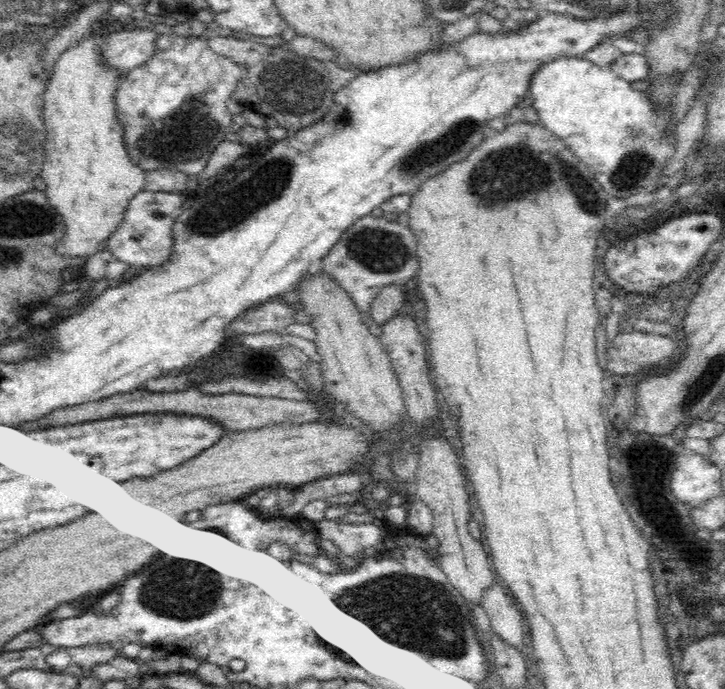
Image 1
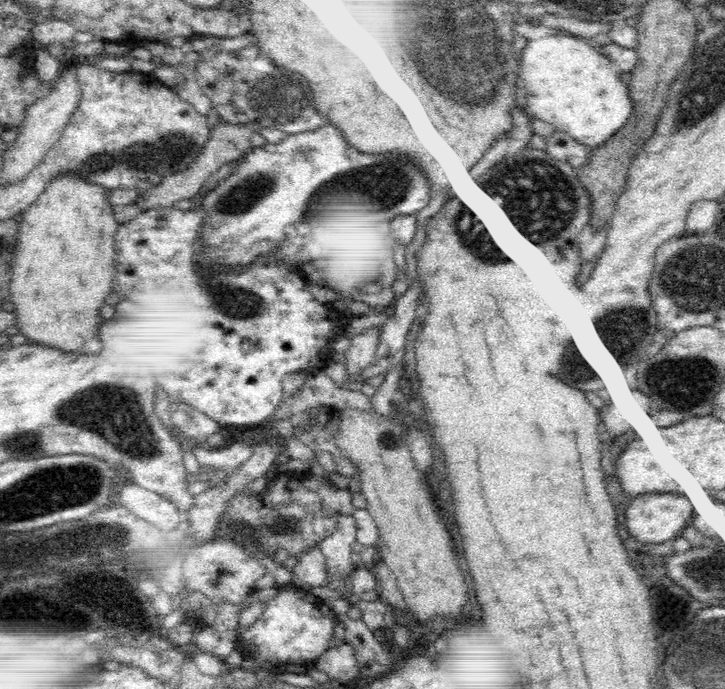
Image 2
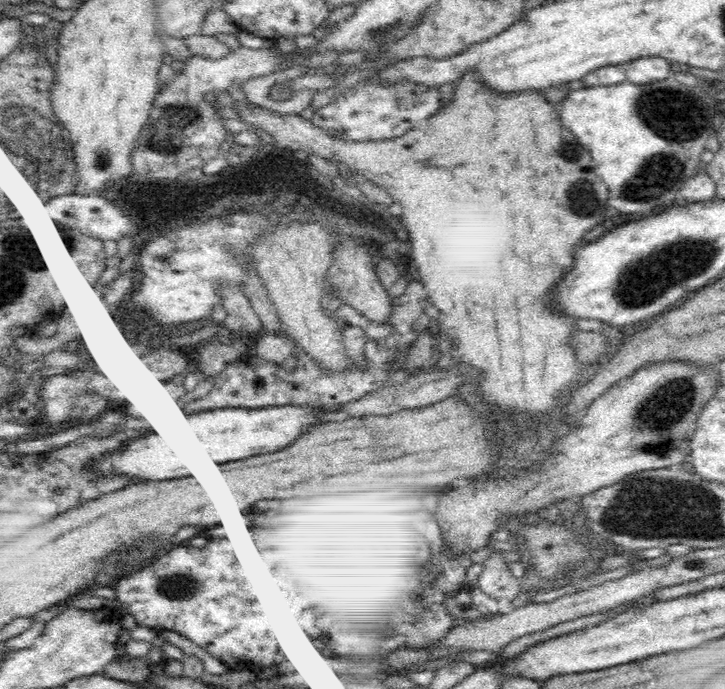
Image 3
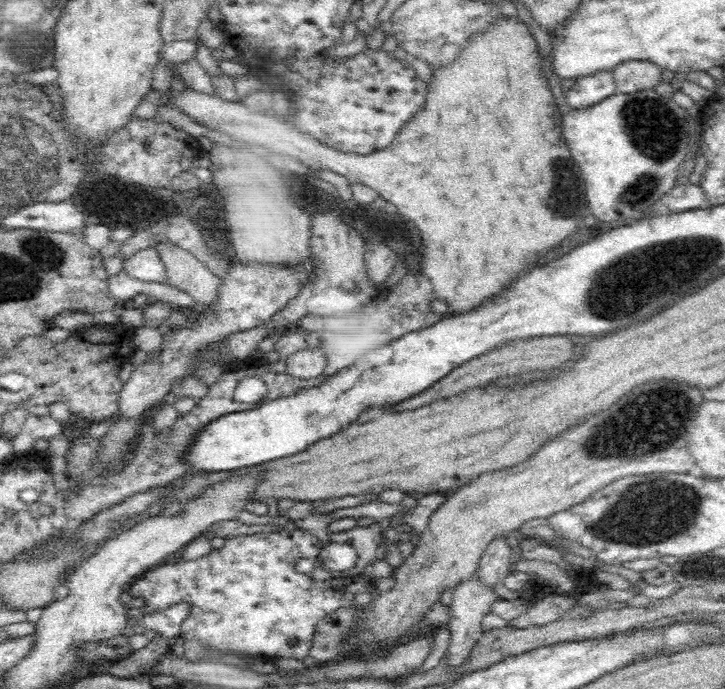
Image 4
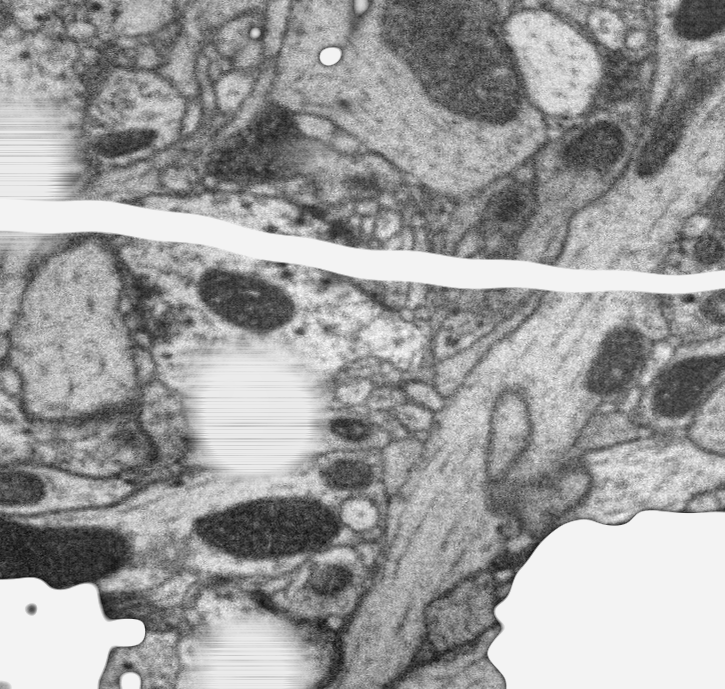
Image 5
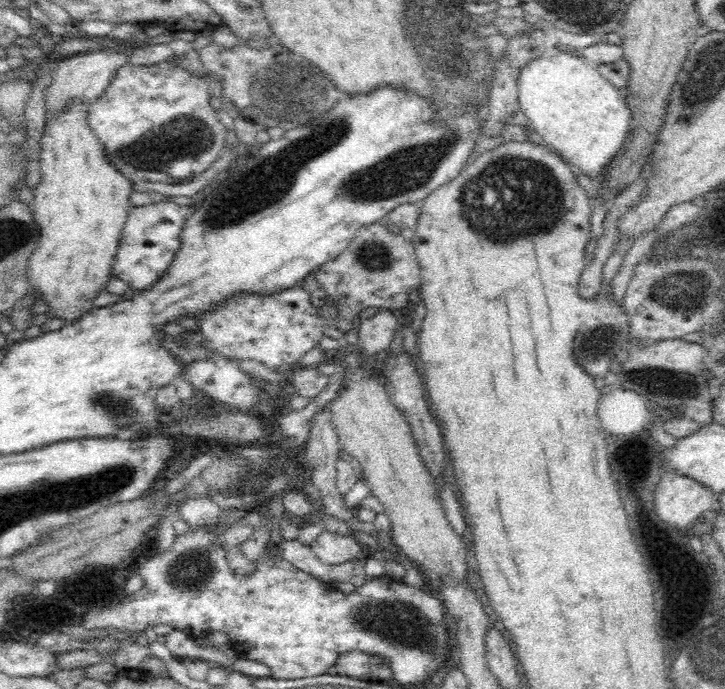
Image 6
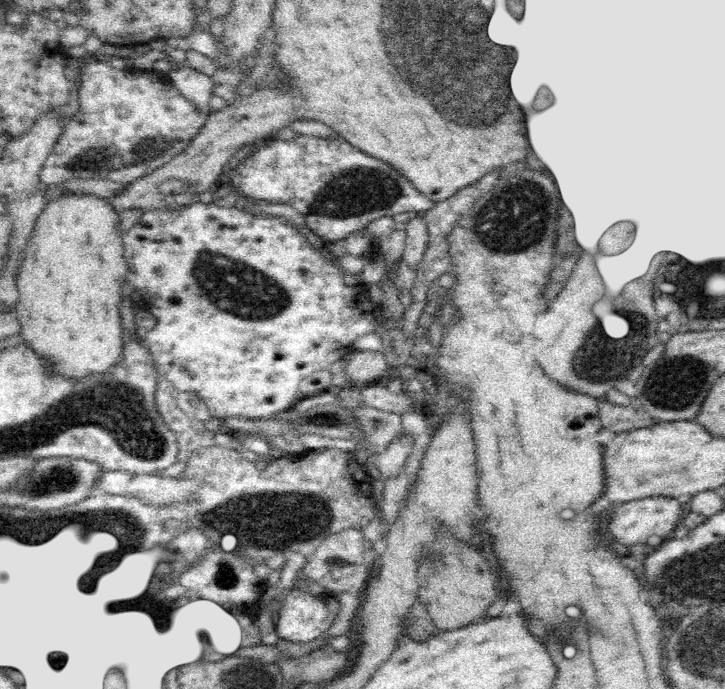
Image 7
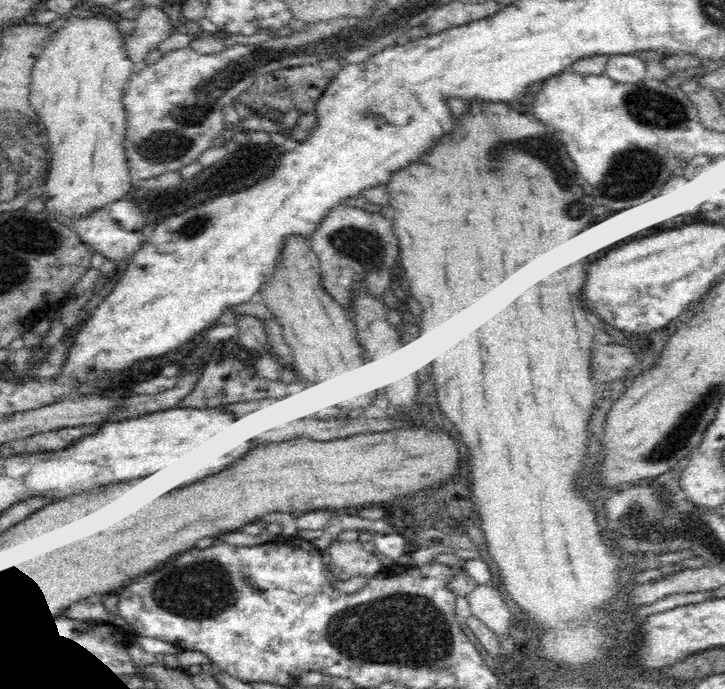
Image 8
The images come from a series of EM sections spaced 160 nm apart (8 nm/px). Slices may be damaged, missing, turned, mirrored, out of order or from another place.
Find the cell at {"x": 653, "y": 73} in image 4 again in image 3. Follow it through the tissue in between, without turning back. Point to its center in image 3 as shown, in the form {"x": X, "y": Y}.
{"x": 644, "y": 71}

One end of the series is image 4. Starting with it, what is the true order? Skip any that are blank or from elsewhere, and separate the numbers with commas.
4, 3, 8, 1, 6, 2, 7, 5

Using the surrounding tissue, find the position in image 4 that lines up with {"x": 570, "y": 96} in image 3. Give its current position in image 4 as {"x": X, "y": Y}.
{"x": 559, "y": 103}

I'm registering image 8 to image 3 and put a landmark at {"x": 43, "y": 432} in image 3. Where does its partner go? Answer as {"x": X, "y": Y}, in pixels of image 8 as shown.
{"x": 56, "y": 415}

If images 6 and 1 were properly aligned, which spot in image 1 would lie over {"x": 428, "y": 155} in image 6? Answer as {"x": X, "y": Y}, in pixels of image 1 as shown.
{"x": 431, "y": 150}

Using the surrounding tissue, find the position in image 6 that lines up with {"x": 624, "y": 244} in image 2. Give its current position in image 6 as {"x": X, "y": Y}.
{"x": 614, "y": 252}

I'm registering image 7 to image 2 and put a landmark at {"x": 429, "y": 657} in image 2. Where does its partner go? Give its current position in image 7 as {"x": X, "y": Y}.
{"x": 444, "y": 646}

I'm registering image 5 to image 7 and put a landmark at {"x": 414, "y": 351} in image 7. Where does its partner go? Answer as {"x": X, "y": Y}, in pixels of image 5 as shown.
{"x": 414, "y": 364}

